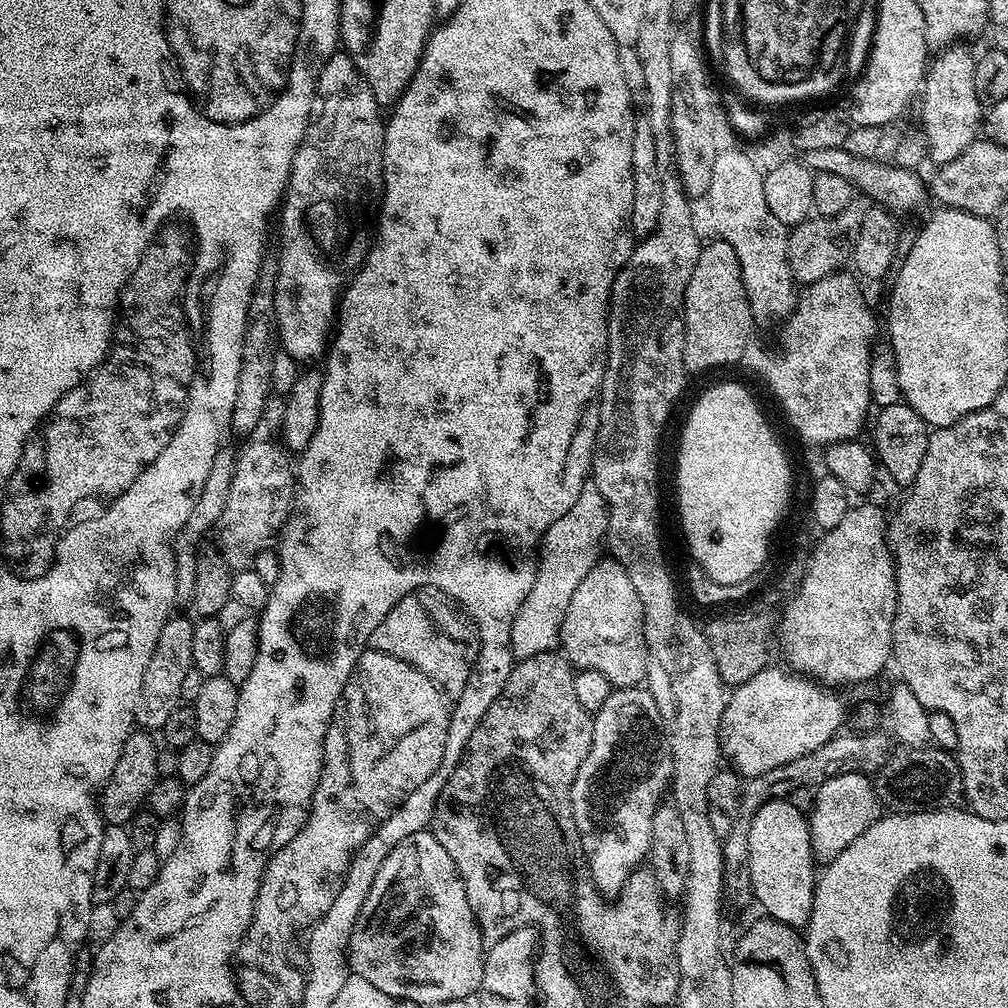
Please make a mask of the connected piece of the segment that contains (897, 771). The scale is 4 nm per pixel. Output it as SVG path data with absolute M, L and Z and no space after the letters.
M931 743L893 747L880 771L875 773L874 783L877 797L887 807L889 804L889 809L901 812L955 808L965 803L960 763L953 753Z

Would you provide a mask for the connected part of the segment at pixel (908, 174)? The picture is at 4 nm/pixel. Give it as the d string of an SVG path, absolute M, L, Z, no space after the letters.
M844 147L834 150L810 150L803 153L802 162L812 171L825 172L826 174L838 174L846 178L857 189L860 188L869 201L875 202L879 207L893 213L912 212L916 208L916 203L926 196L926 184L916 177L917 173L910 168L901 168L895 163L883 164L883 159L858 158L854 154L847 152Z

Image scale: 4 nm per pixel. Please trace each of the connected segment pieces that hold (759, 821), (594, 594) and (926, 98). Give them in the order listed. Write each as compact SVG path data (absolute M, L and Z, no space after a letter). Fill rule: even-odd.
M773 798L767 800L765 804L760 805L755 812L751 813L748 821L748 869L750 870L750 882L752 883L751 895L756 896L756 900L765 908L767 915L773 920L782 922L783 924L789 924L791 928L797 930L807 929L808 919L812 913L812 899L816 893L816 882L818 879L818 861L814 853L812 853L812 843L810 842L810 832L808 830L808 818L807 815L798 806L794 806L791 799L788 798Z
M615 562L600 564L592 568L584 577L579 577L575 585L572 598L563 620L560 622L559 643L563 646L563 655L569 665L577 669L589 668L598 670L609 680L613 689L634 688L645 679L644 671L644 618L640 610L640 599L638 598L630 578L624 573L623 568Z
M957 42L937 51L931 57L924 74L922 91L918 96L926 156L929 161L933 160L933 165L936 166L943 166L946 162L958 158L958 154L962 154L966 146L973 144L982 132L982 101L974 90L976 56L964 47L968 46Z

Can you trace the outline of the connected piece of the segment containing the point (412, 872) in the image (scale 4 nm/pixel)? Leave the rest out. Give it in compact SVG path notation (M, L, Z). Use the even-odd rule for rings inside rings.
M428 830L415 832L406 837L402 842L398 842L390 850L390 854L386 857L385 861L382 862L382 866L370 886L370 894L366 894L362 910L354 922L353 930L348 940L349 969L355 975L374 982L374 986L378 986L378 990L382 990L382 994L390 994L396 1000L413 1000L422 1006L428 1006L428 1004L439 1006L442 1002L450 1002L450 998L467 1000L479 993L480 983L482 982L482 970L484 969L485 951L486 941L484 933L481 932L478 926L474 910L470 910L470 902L466 898L464 879L458 874L456 864L450 858L450 854L446 854L442 842L438 842L438 838L434 838L431 831Z

